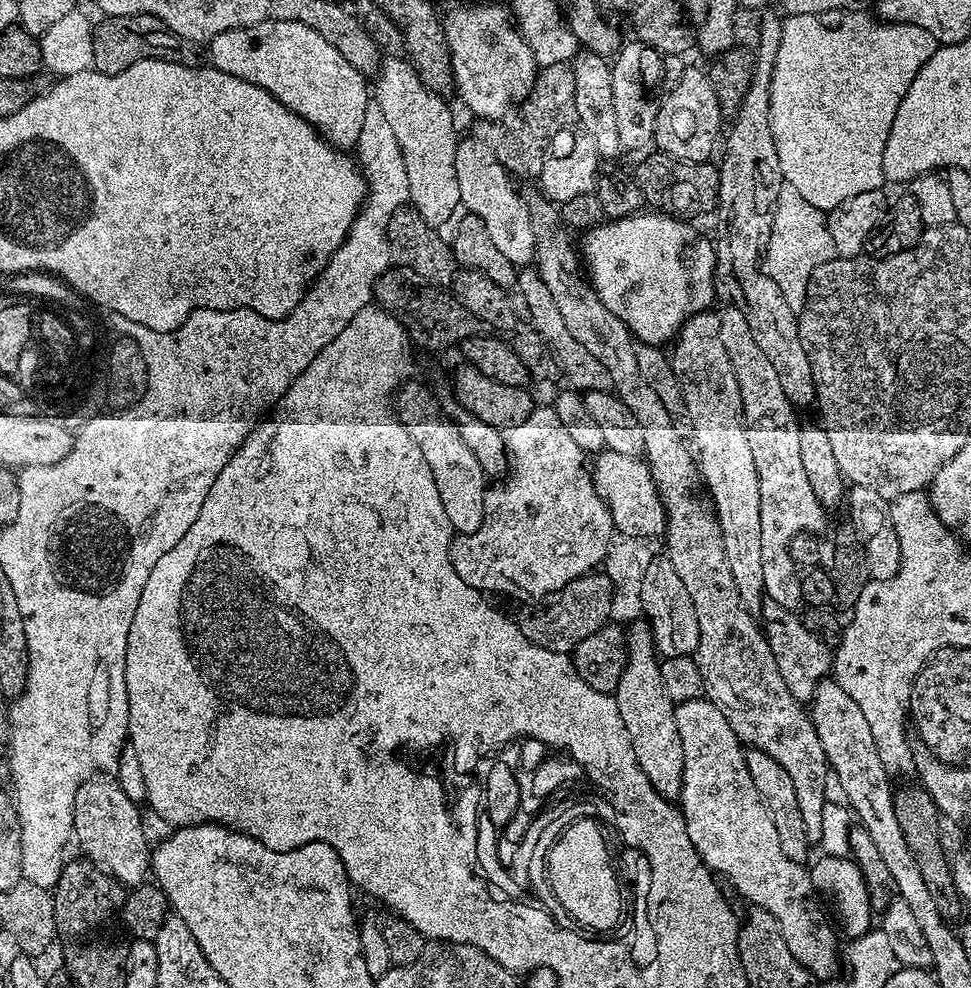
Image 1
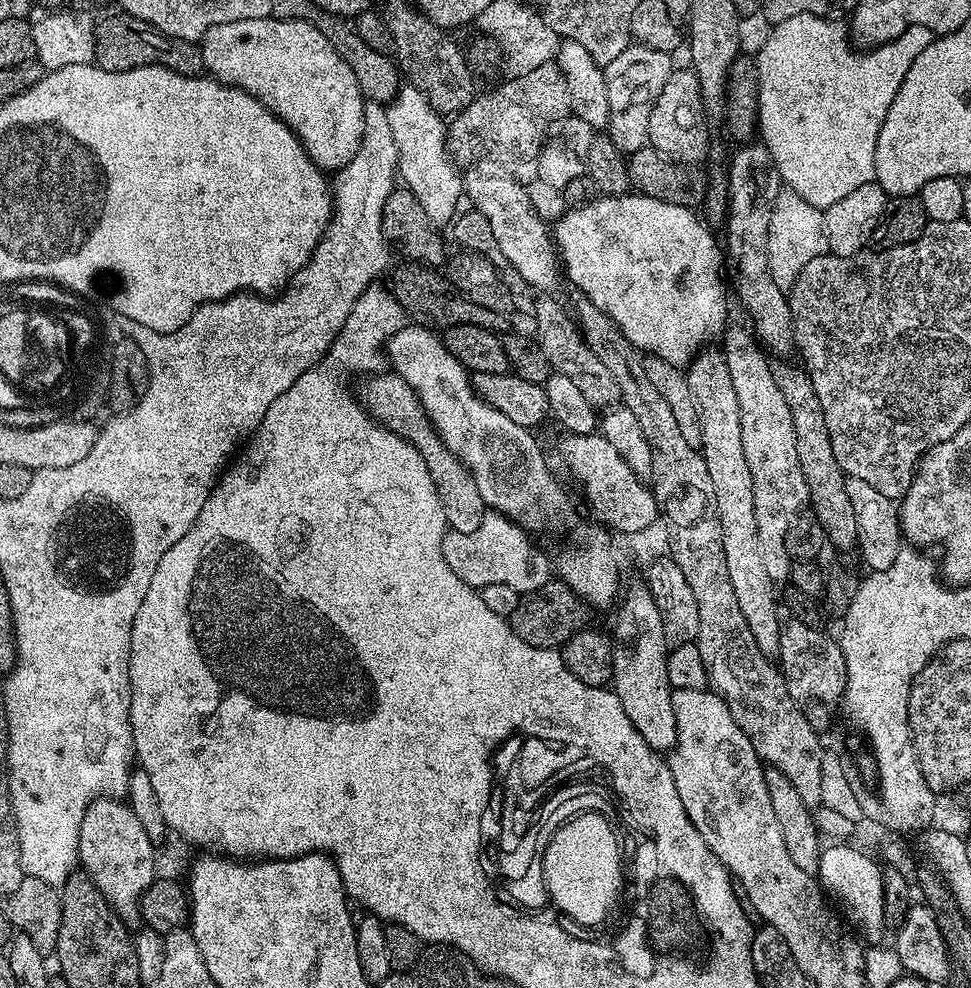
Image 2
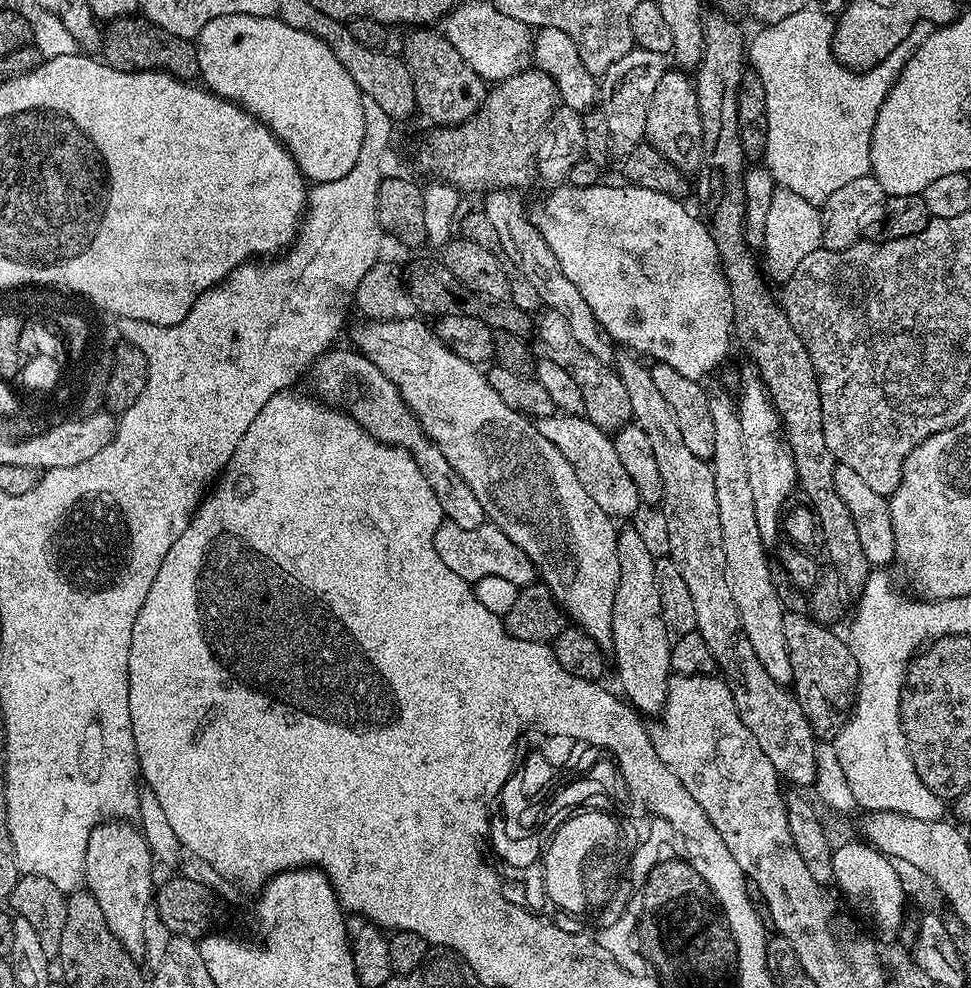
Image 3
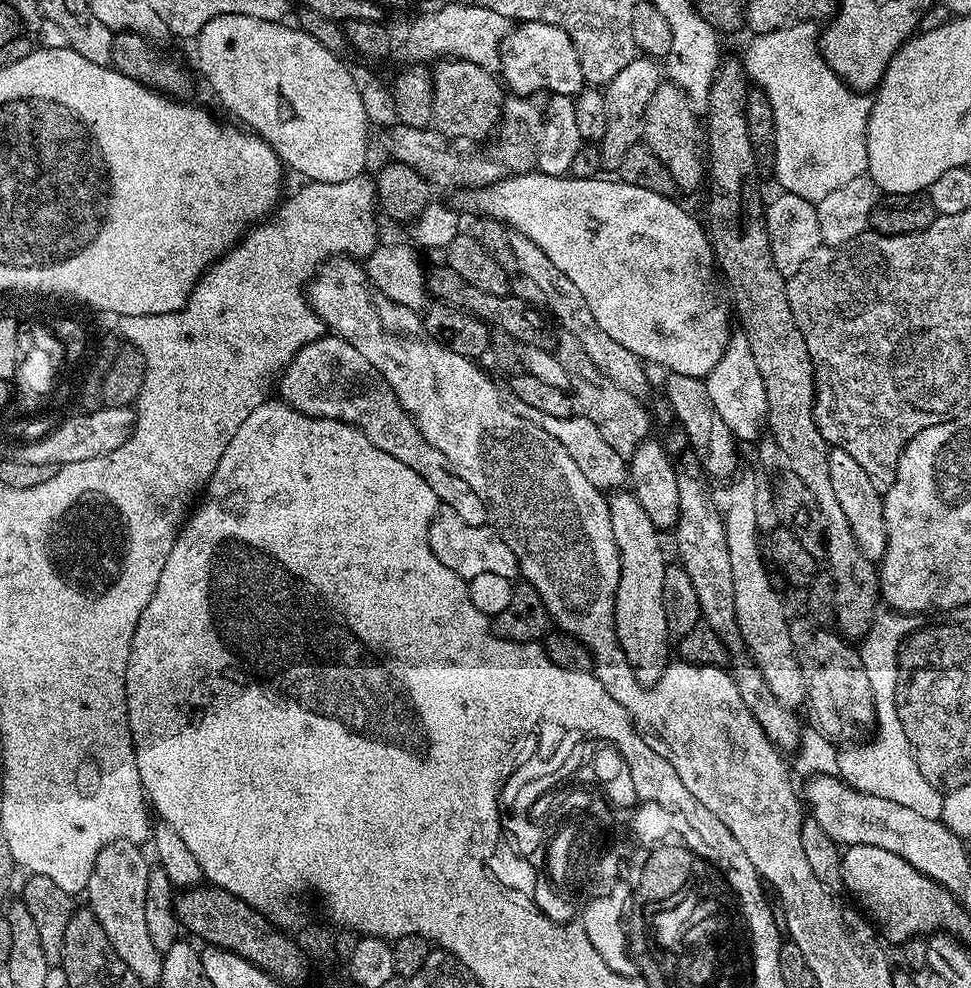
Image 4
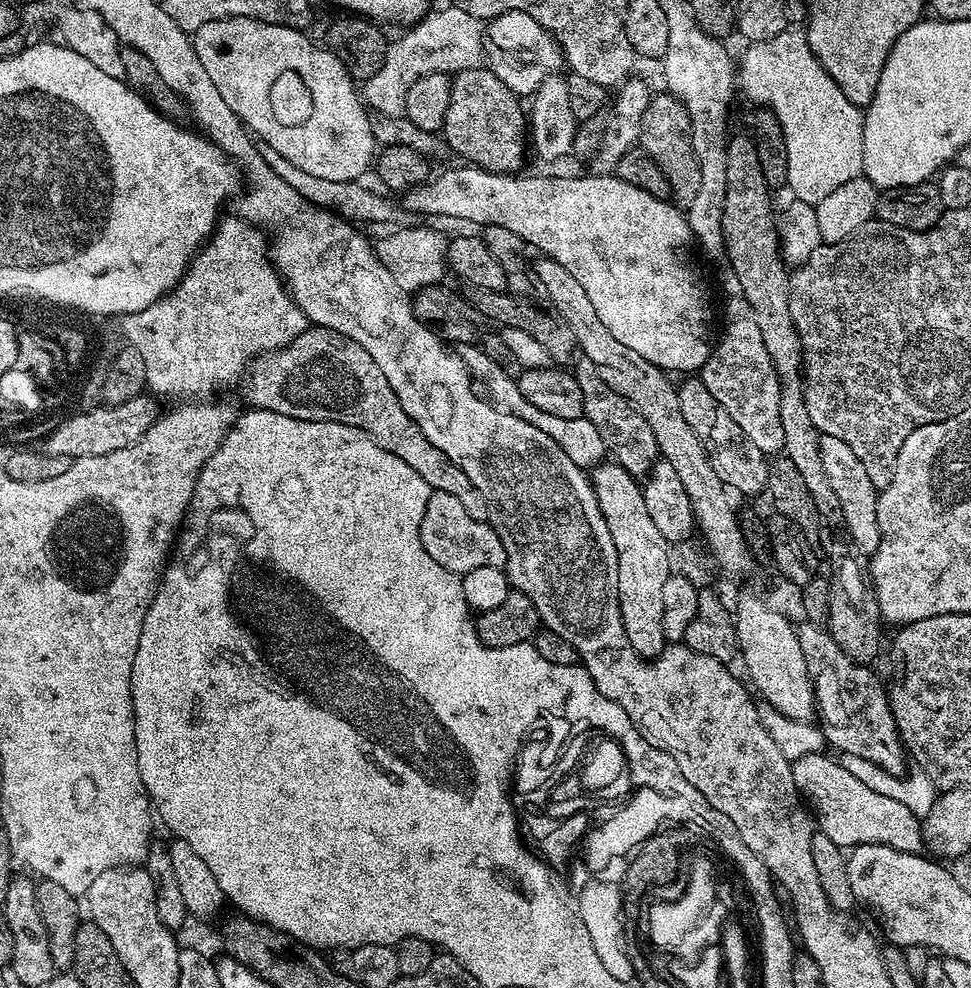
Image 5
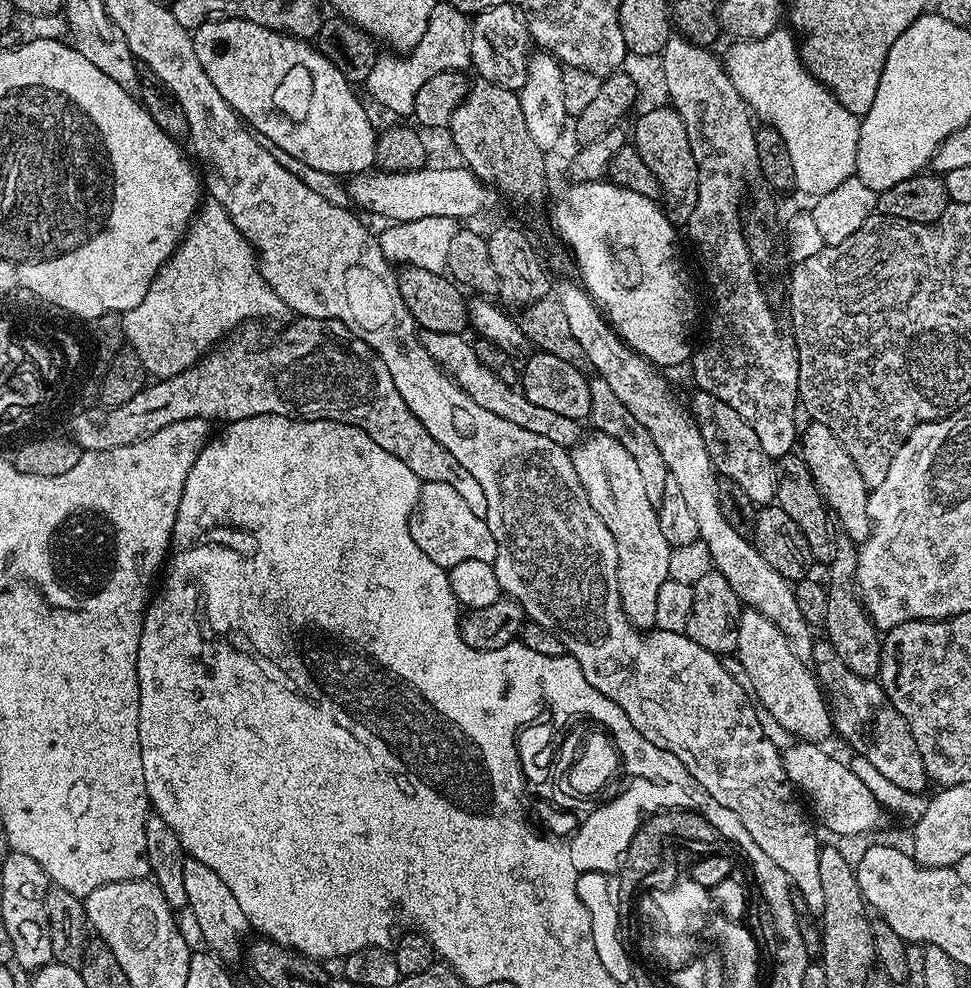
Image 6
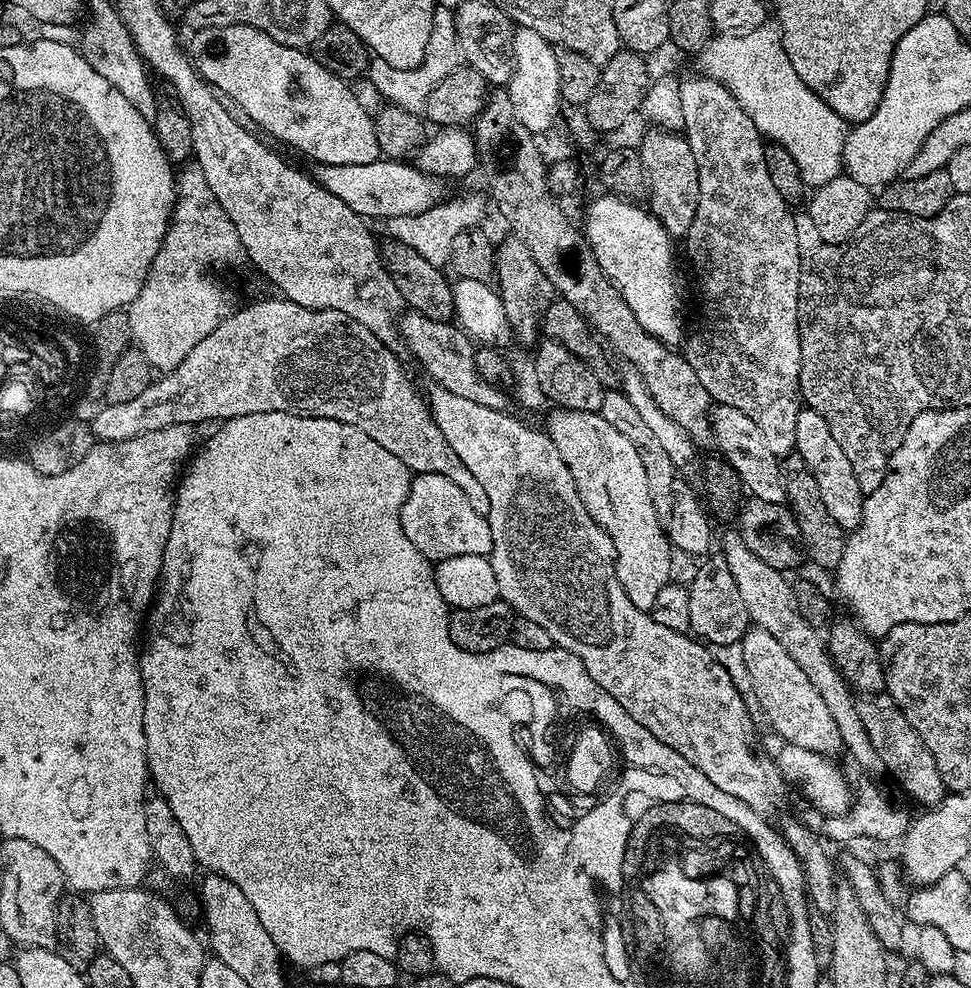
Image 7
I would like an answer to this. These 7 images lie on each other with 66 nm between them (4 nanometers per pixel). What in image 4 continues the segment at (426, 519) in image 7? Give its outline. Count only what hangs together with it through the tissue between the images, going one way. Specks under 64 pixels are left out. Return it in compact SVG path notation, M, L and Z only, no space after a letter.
M444 510L432 521L428 531L430 550L442 562L442 566L450 566L454 574L466 581L478 578L478 574L499 574L500 577L515 581L520 576L520 567L506 542L491 527L466 526L462 518L451 510Z

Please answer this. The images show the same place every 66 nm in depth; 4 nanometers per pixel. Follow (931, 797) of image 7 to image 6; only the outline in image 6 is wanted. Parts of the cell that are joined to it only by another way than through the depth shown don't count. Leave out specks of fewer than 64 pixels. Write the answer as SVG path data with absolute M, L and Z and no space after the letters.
M826 638L813 643L810 664L826 693L835 735L840 735L856 751L859 759L868 760L870 766L874 766L874 770L889 782L894 782L894 786L923 793L930 781L922 754L918 754L918 746L914 742L914 734L910 734L910 726L906 726L906 718L894 710L894 702L890 702L884 693L879 679L854 674L854 670L841 662Z

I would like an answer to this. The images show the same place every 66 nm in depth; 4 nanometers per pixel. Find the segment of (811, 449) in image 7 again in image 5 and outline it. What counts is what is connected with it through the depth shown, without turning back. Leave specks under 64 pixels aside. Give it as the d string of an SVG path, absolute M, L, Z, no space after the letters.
M821 435L820 454L822 467L826 469L826 478L830 478L830 487L834 490L839 504L842 505L843 531L851 540L861 557L871 558L878 550L880 531L878 530L878 490L874 482L870 482L870 474L866 474L866 466L858 462L858 454L842 442L842 438Z

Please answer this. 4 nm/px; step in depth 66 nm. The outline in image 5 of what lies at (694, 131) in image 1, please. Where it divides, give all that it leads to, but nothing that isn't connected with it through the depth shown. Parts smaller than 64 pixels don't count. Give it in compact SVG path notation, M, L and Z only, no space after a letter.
M653 95L652 100L646 106L646 114L642 114L639 147L643 148L646 154L650 154L650 158L658 162L662 174L666 174L666 182L670 182L671 203L681 210L686 210L694 202L702 186L702 170L694 154L690 114L686 114L686 106L682 106L677 96L663 95Z

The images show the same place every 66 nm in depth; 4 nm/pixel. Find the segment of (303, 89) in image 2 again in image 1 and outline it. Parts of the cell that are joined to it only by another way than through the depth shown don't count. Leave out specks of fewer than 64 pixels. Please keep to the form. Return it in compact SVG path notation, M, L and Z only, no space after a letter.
M266 18L257 24L242 26L234 30L220 32L212 40L207 41L206 56L211 67L222 70L226 74L234 74L234 78L242 78L246 82L254 82L254 86L262 86L282 106L298 114L310 127L317 129L329 144L341 150L355 149L358 134L362 134L362 118L370 103L370 84L365 73L354 70L318 30L310 26L302 26L302 22L286 22Z

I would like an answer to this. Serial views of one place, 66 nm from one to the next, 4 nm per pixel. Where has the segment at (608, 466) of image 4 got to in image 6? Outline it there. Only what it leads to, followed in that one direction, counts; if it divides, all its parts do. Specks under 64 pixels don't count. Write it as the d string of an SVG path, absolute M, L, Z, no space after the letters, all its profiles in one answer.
M424 332L422 339L424 349L467 396L474 398L474 402L482 406L482 410L490 410L490 414L498 414L498 418L506 418L506 422L514 422L514 426L522 426L522 430L530 430L530 434L542 434L542 438L550 438L550 442L558 442L558 446L563 448L571 449L580 443L581 421L562 418L562 414L553 414L542 406L534 406L534 402L530 402L530 398L526 398L519 387L502 382L502 378L498 378L494 370L490 370L478 360L478 354L474 354L472 349L473 341L467 340L466 337L467 335L458 332Z

